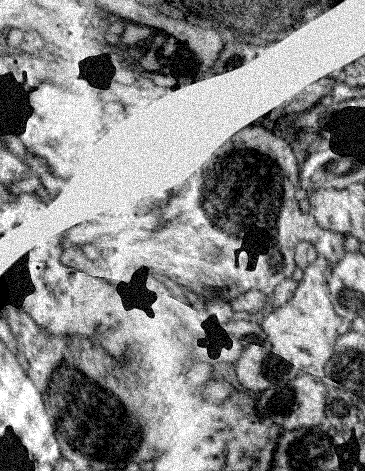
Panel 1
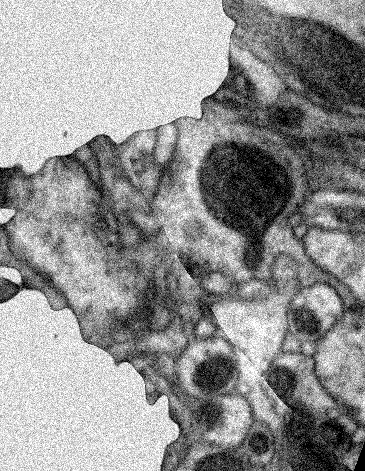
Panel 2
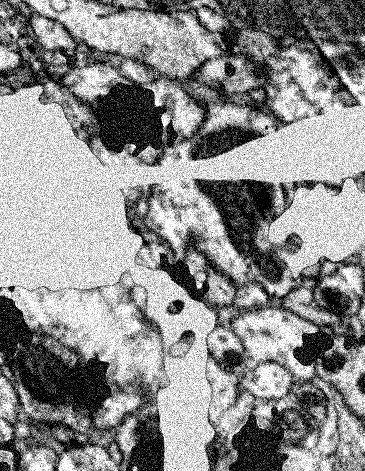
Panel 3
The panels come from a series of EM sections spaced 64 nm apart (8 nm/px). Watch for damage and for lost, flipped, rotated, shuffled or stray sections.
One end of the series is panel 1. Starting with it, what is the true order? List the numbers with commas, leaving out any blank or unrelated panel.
1, 2, 3

